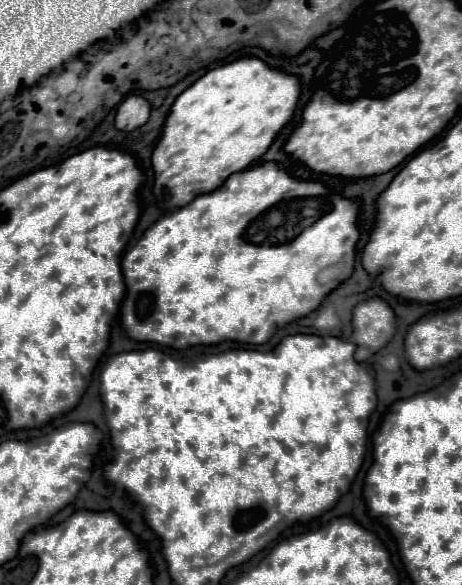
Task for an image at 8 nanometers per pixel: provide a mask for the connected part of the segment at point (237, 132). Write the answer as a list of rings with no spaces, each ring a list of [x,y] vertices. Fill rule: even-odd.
[[[257,57],[237,59],[233,63],[211,69],[189,89],[185,89],[171,107],[171,113],[163,127],[163,139],[153,149],[155,189],[167,191],[169,207],[183,207],[197,195],[219,189],[229,175],[247,169],[267,153],[279,131],[293,119],[299,95],[301,79],[297,75],[273,69]]]

